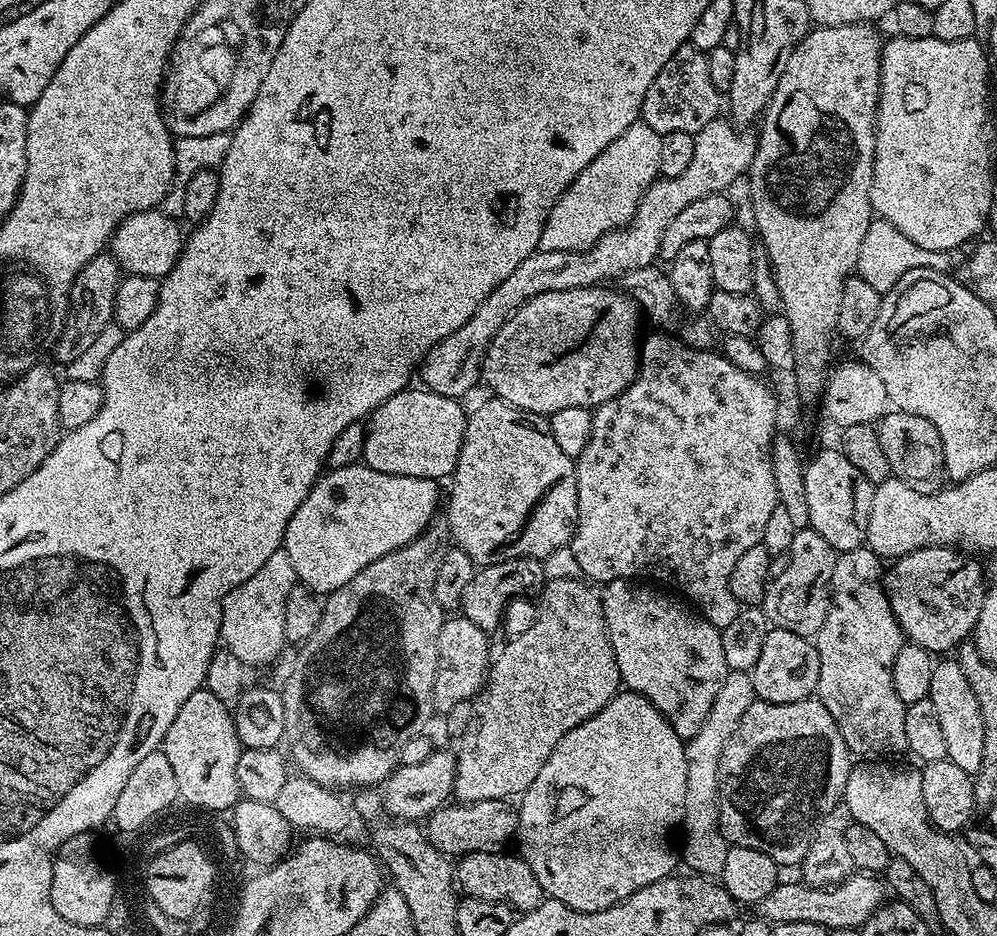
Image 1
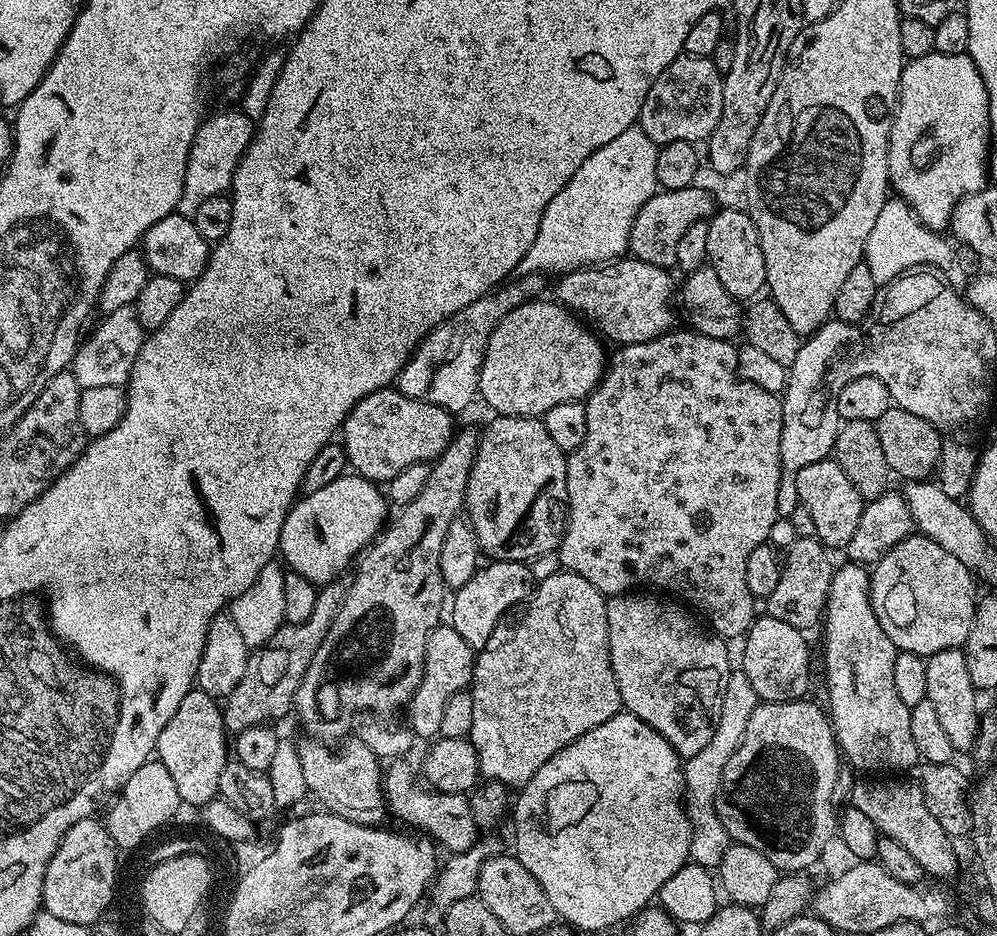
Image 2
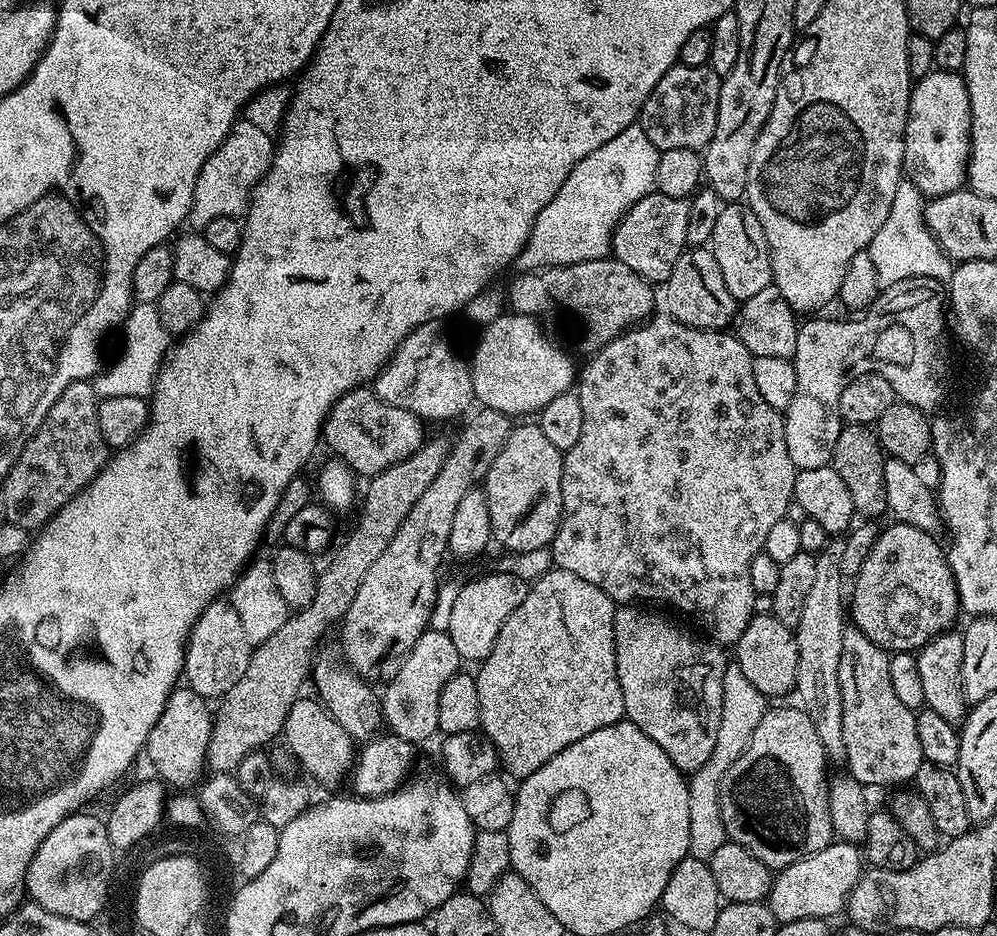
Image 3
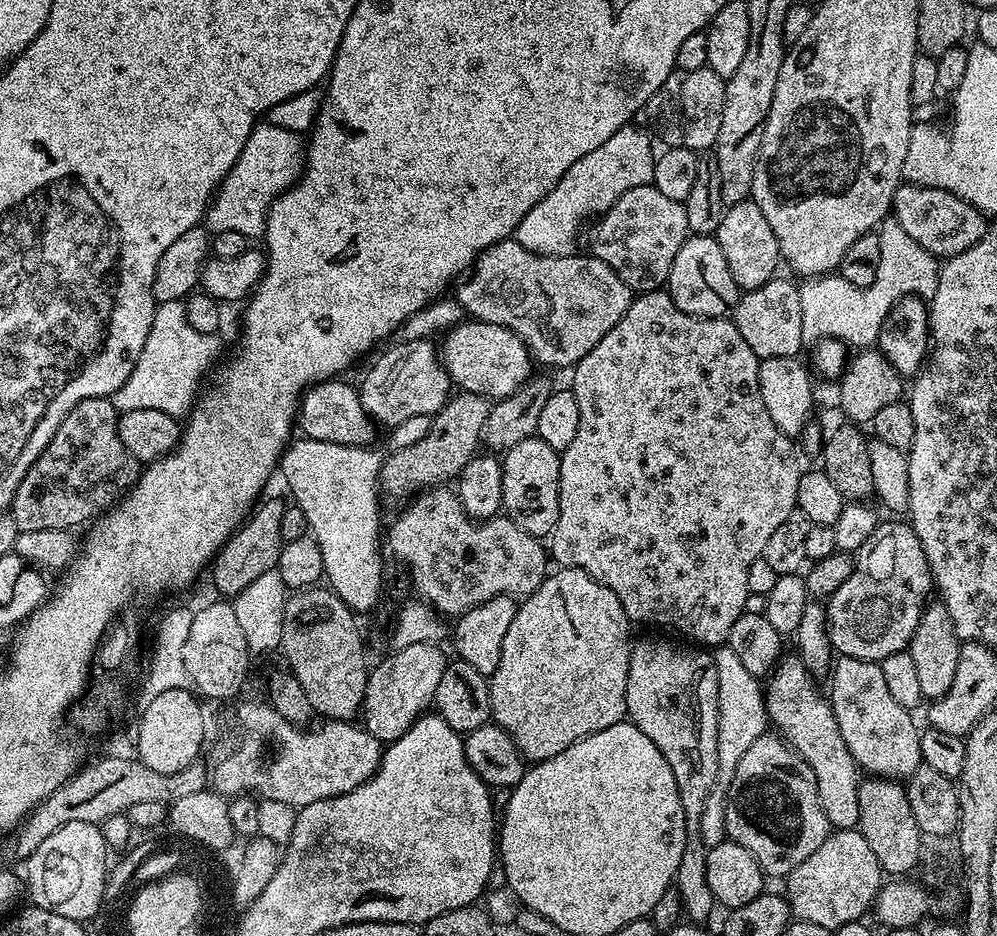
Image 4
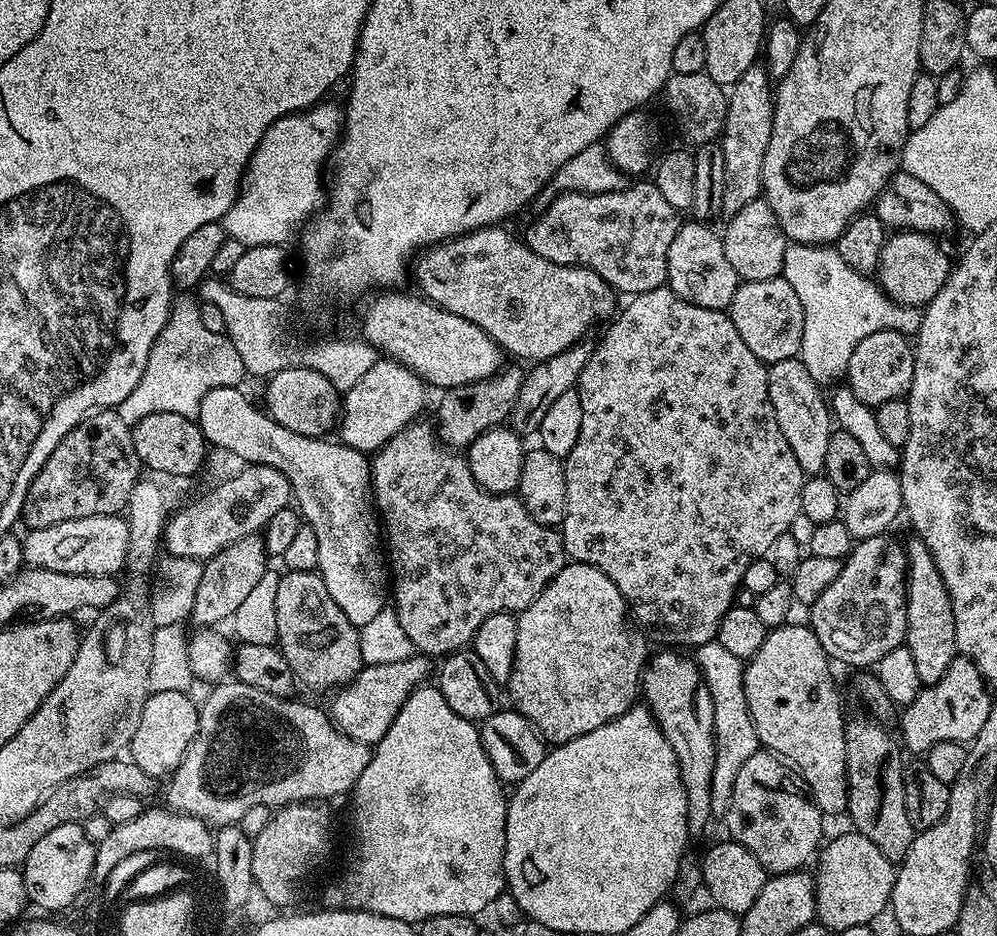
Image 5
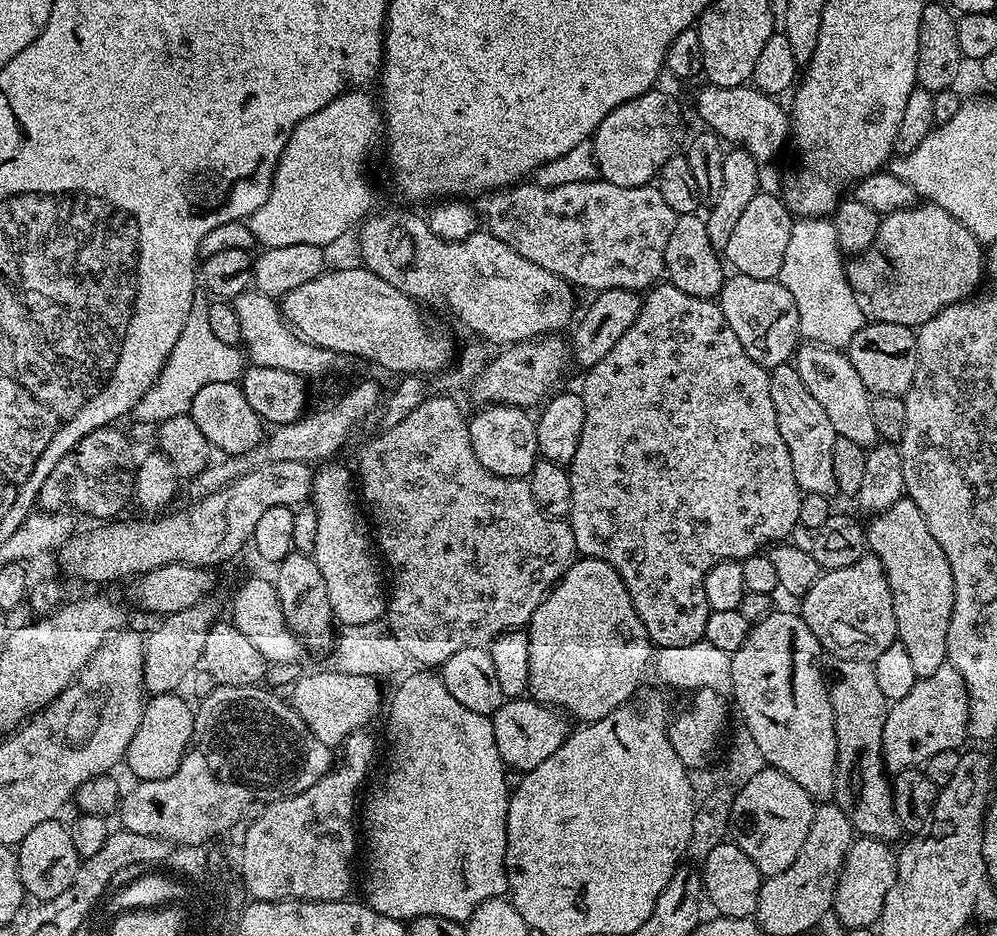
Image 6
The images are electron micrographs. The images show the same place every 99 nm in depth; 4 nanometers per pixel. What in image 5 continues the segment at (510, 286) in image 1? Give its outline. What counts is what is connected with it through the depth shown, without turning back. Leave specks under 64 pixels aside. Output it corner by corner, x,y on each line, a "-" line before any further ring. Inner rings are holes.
380,358
376,365
342,396
342,411
338,421
339,443
365,454
375,454
394,434
413,423
424,408
425,381
414,370
397,360

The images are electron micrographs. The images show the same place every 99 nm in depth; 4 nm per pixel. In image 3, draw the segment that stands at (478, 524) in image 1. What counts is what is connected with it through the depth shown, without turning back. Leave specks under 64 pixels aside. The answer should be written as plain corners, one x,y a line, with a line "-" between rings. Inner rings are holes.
520,422
513,427
506,438
506,446
502,446
498,458
494,458
494,466
490,466
482,481
486,502
490,506
493,541
512,554
516,553
516,546
510,546
508,538
532,516
534,508
540,506
540,500
550,494
546,492
546,486
562,480
564,465
564,453
546,439
539,423
524,423
528,422

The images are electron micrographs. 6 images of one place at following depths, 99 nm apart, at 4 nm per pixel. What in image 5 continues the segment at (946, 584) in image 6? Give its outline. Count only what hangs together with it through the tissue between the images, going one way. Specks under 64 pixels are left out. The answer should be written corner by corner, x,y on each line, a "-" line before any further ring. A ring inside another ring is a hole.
912,538
906,544
908,559
906,614
908,615
908,632
906,646
914,657
918,678
921,685
927,686
938,682
950,662
957,656
956,639
954,638
954,610
950,606
950,594
934,566
932,551
921,540

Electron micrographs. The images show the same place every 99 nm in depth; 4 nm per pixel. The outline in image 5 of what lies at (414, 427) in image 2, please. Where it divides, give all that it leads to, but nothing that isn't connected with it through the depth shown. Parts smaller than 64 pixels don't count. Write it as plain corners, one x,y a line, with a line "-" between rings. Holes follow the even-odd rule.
297,367
284,369
267,377
264,388
263,407
272,421
286,426
286,430
294,430
294,434
327,437
328,432
337,427
342,411
342,392
312,368

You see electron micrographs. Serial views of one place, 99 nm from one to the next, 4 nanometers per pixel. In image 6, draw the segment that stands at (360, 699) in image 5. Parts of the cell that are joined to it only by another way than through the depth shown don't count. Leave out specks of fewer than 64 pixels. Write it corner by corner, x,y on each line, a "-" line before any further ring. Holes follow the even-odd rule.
312,672
304,676
292,688
290,703
293,710
306,722
310,734
318,738
328,748
335,749
343,745
348,736
361,731
364,724
380,708
380,684
375,676
329,672

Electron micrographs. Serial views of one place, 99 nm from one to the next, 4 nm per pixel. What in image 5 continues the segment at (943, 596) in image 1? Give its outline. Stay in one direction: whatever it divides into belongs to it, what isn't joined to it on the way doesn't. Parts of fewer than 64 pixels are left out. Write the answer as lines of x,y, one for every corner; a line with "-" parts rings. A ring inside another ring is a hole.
885,534
857,541
853,545
851,554
843,561
839,576
809,609
809,627
821,642
829,659
854,666
856,670
873,667
883,655
901,647
907,639
907,551
902,544
890,537

